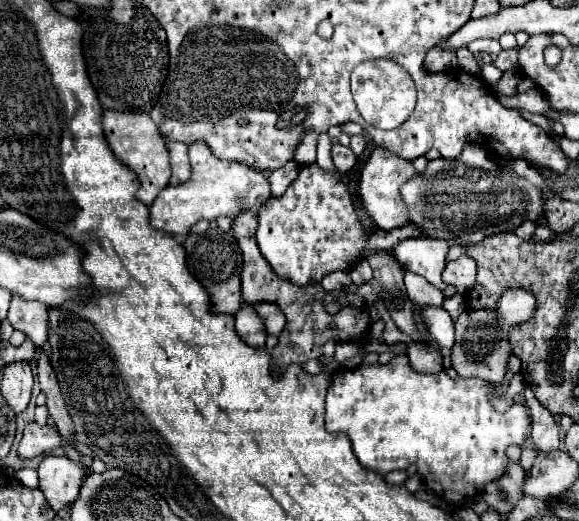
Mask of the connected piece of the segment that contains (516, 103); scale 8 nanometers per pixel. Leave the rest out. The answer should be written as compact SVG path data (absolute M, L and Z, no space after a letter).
M538 88L526 90L522 94L514 94L514 96L498 94L498 100L502 102L502 106L514 108L514 110L528 110L528 112L536 112L536 114L546 114L548 110L552 110L546 96Z

